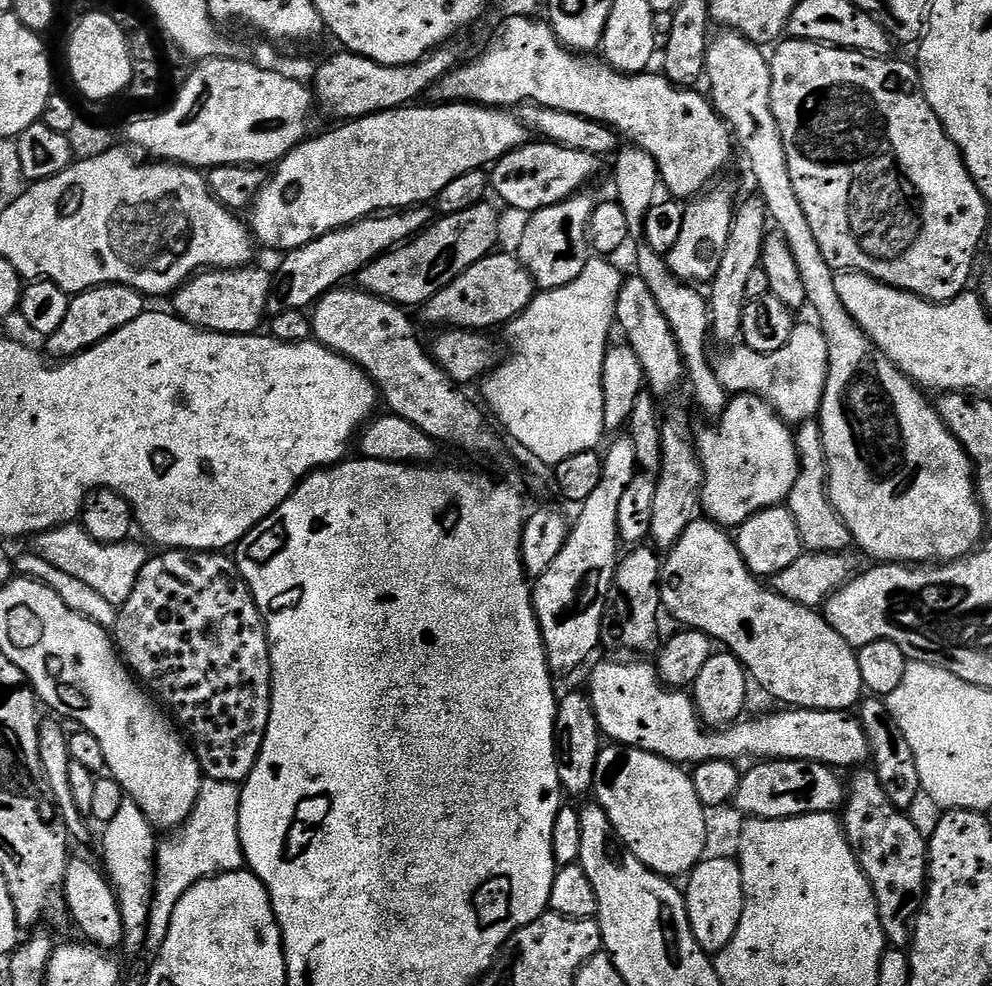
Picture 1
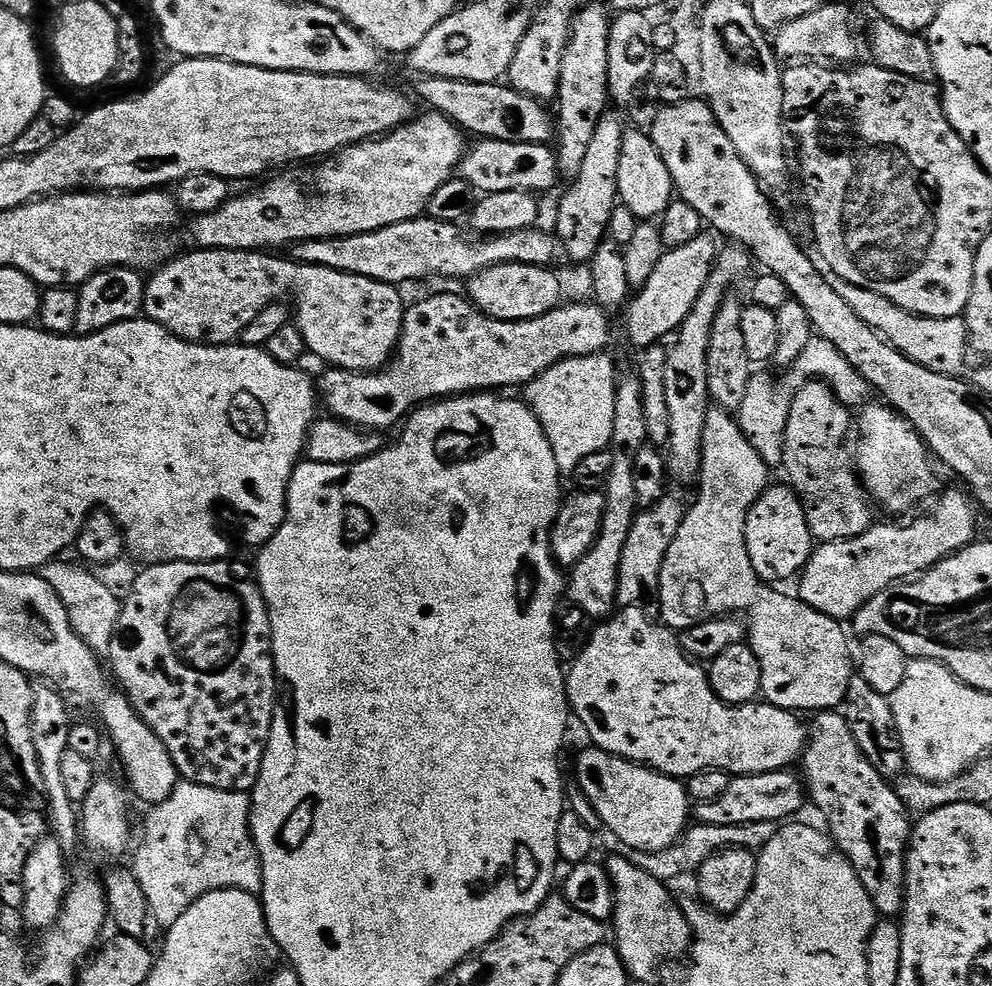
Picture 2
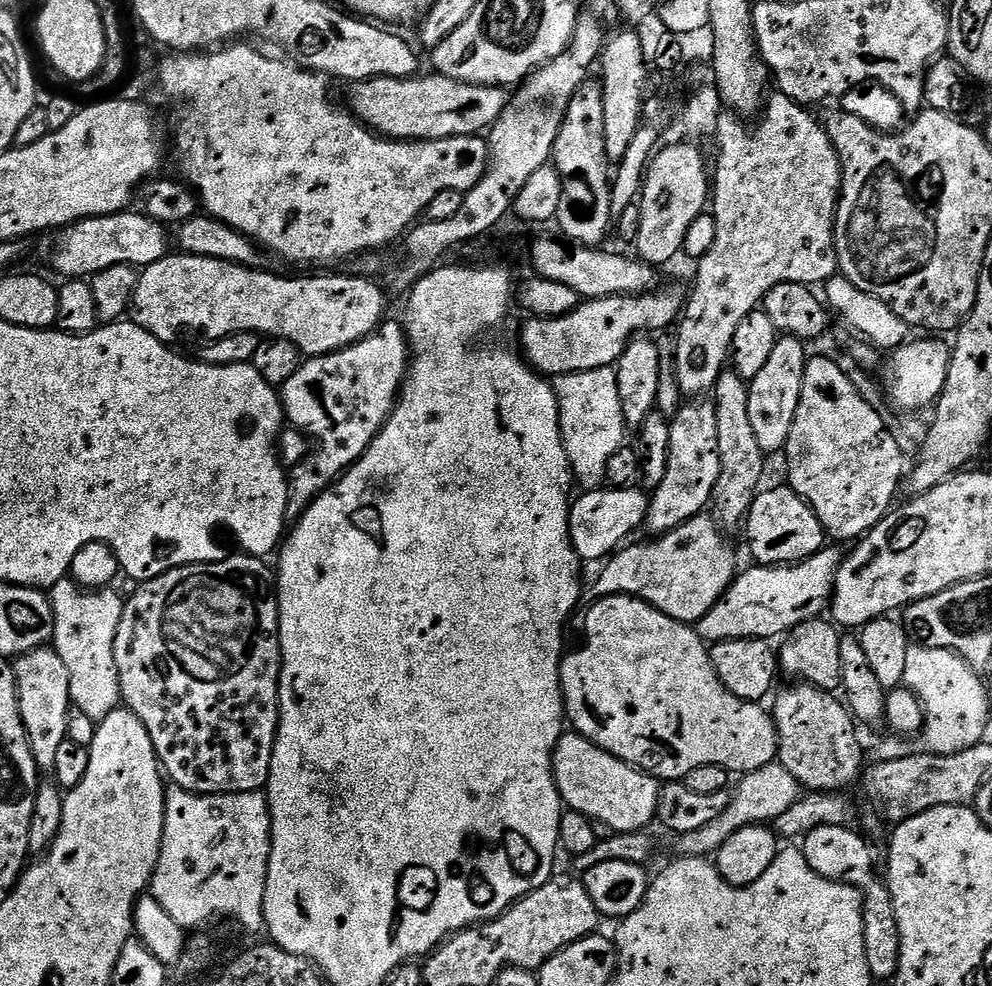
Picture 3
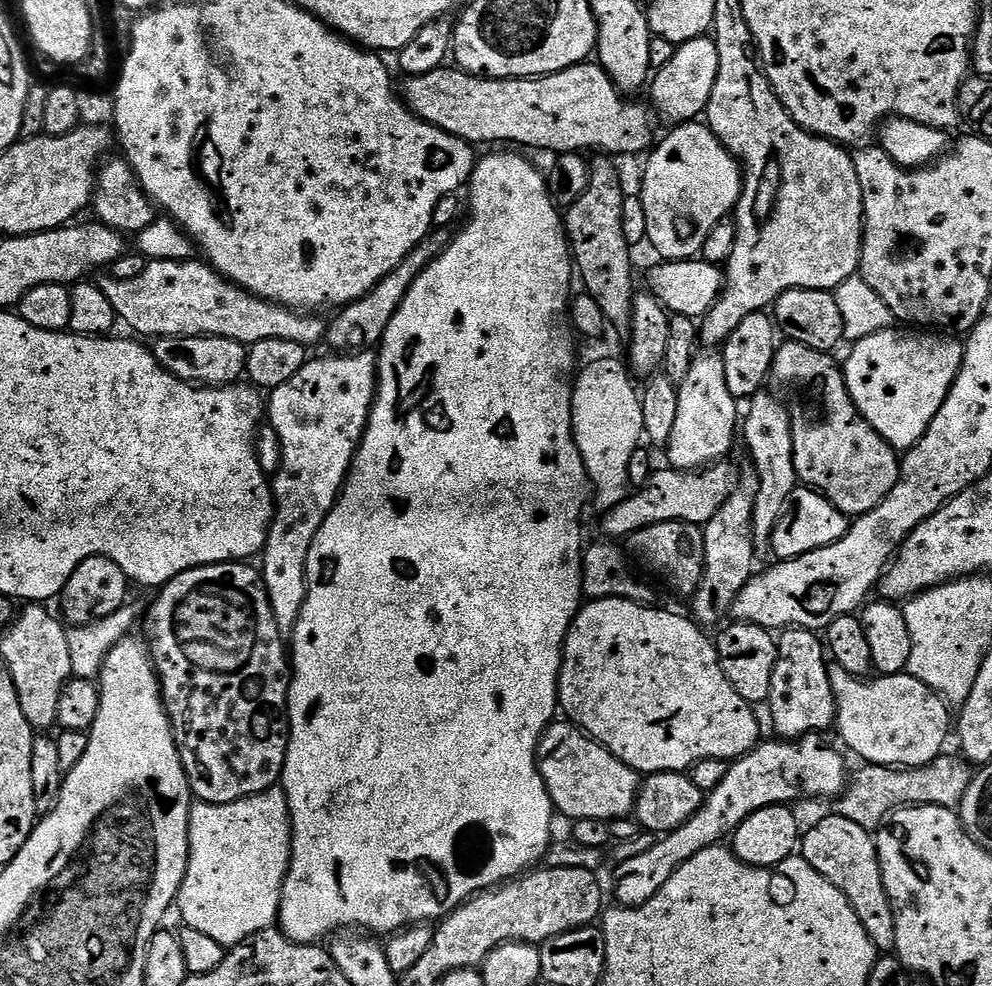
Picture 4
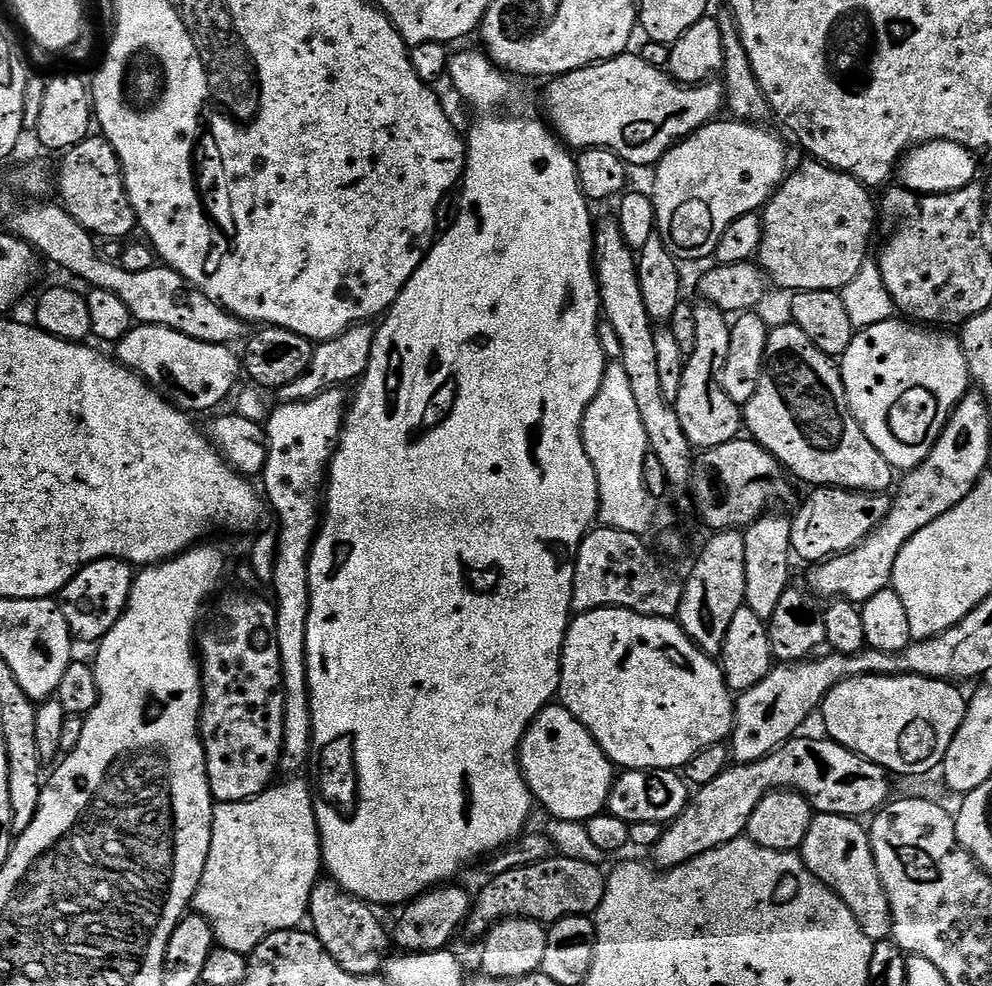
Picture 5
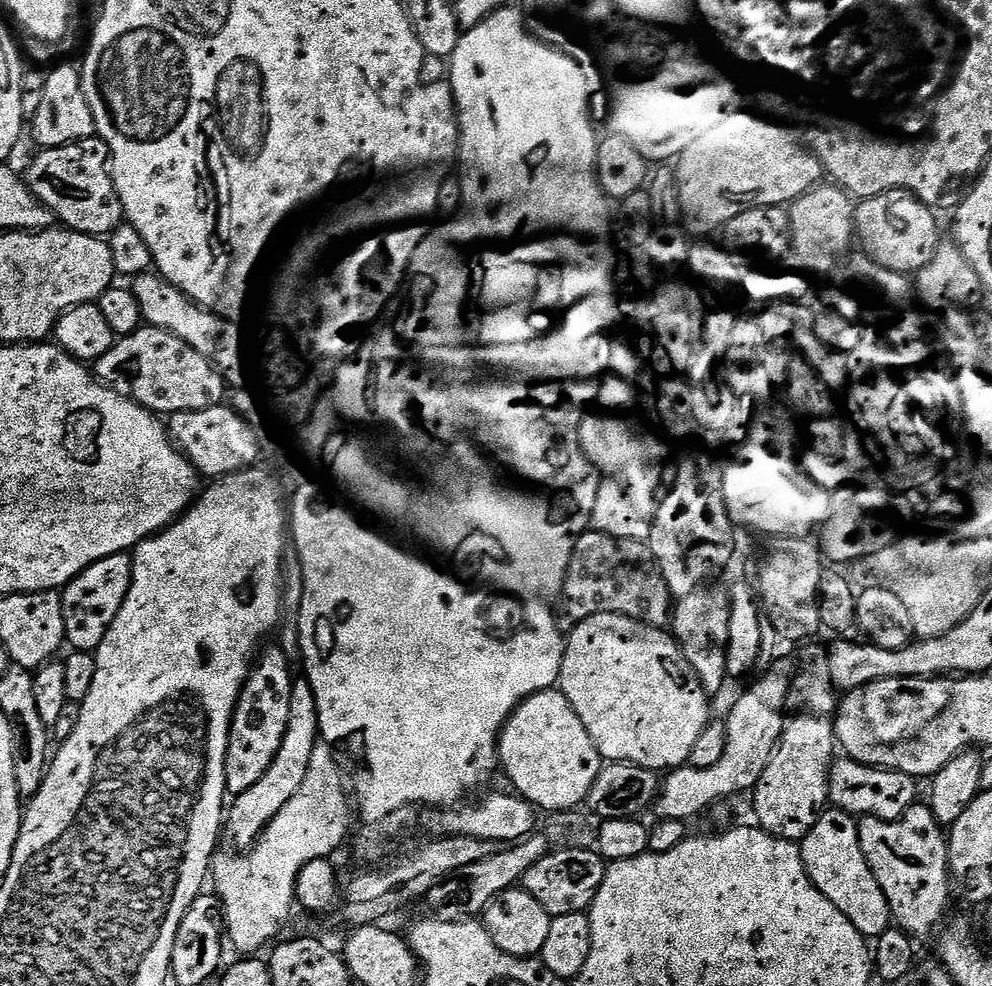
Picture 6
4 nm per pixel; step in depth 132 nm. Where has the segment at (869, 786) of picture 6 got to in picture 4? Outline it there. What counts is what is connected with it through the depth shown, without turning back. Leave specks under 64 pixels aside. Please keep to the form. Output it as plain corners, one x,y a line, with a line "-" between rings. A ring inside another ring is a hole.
809,734
798,740
765,739
735,761
729,767
726,778
722,778
722,782
718,782
718,786
705,795
704,805
685,824
673,832
663,833
646,853
615,865
616,885
612,888
616,895
615,903
621,908
637,908
650,902
650,898
654,898
654,894
670,882
673,874
686,861
694,858
694,854
727,841
737,826
758,810
769,808
771,804
788,806
793,803
791,800
839,797
848,787
850,771
840,757
841,749
831,748
820,736
823,735

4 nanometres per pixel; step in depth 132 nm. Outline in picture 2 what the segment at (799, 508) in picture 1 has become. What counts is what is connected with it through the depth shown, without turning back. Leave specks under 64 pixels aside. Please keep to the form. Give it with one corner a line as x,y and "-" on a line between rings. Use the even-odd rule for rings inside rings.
823,379
809,380
796,391
796,397
790,406
790,418
786,422
786,438
784,439
783,471
788,471
791,487
804,504
806,522
812,531
812,539
816,542
829,540
849,540
872,527
873,505
870,497
860,483
850,456
844,453
844,439
850,436
850,416
848,408
823,384

